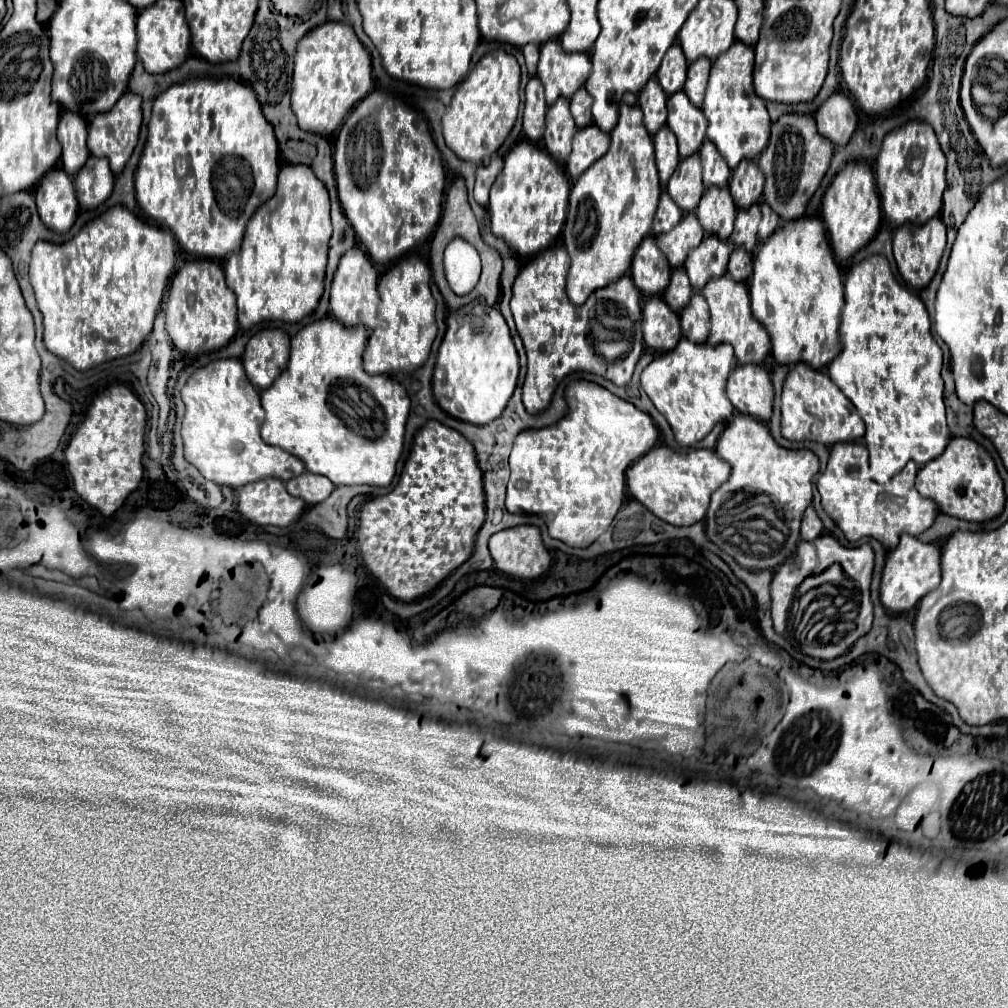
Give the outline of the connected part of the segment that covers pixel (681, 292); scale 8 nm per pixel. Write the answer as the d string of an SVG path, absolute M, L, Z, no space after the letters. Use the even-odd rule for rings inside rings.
M679 267L679 271L671 273L671 283L669 283L663 299L673 311L679 313L683 307L687 307L691 295L693 295L693 289L687 279L687 273L683 271L683 267Z

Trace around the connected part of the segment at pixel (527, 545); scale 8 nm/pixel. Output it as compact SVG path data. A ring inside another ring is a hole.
M519 525L499 531L489 541L495 567L517 579L537 579L547 573L551 557L533 525Z

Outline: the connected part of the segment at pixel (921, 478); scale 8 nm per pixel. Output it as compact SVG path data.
M953 437L939 459L933 459L931 463L923 465L923 469L919 469L917 491L923 497L933 499L945 515L965 521L991 521L999 517L1005 507L1003 481L991 455L981 445L965 437Z

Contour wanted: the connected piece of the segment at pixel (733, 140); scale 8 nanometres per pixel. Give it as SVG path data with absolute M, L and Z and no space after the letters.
M735 41L729 51L719 55L719 63L713 63L705 103L701 107L707 119L707 139L717 145L731 169L735 169L743 159L757 161L769 143L769 113L765 101L755 95L751 83L753 57L753 47L747 47L739 41Z

